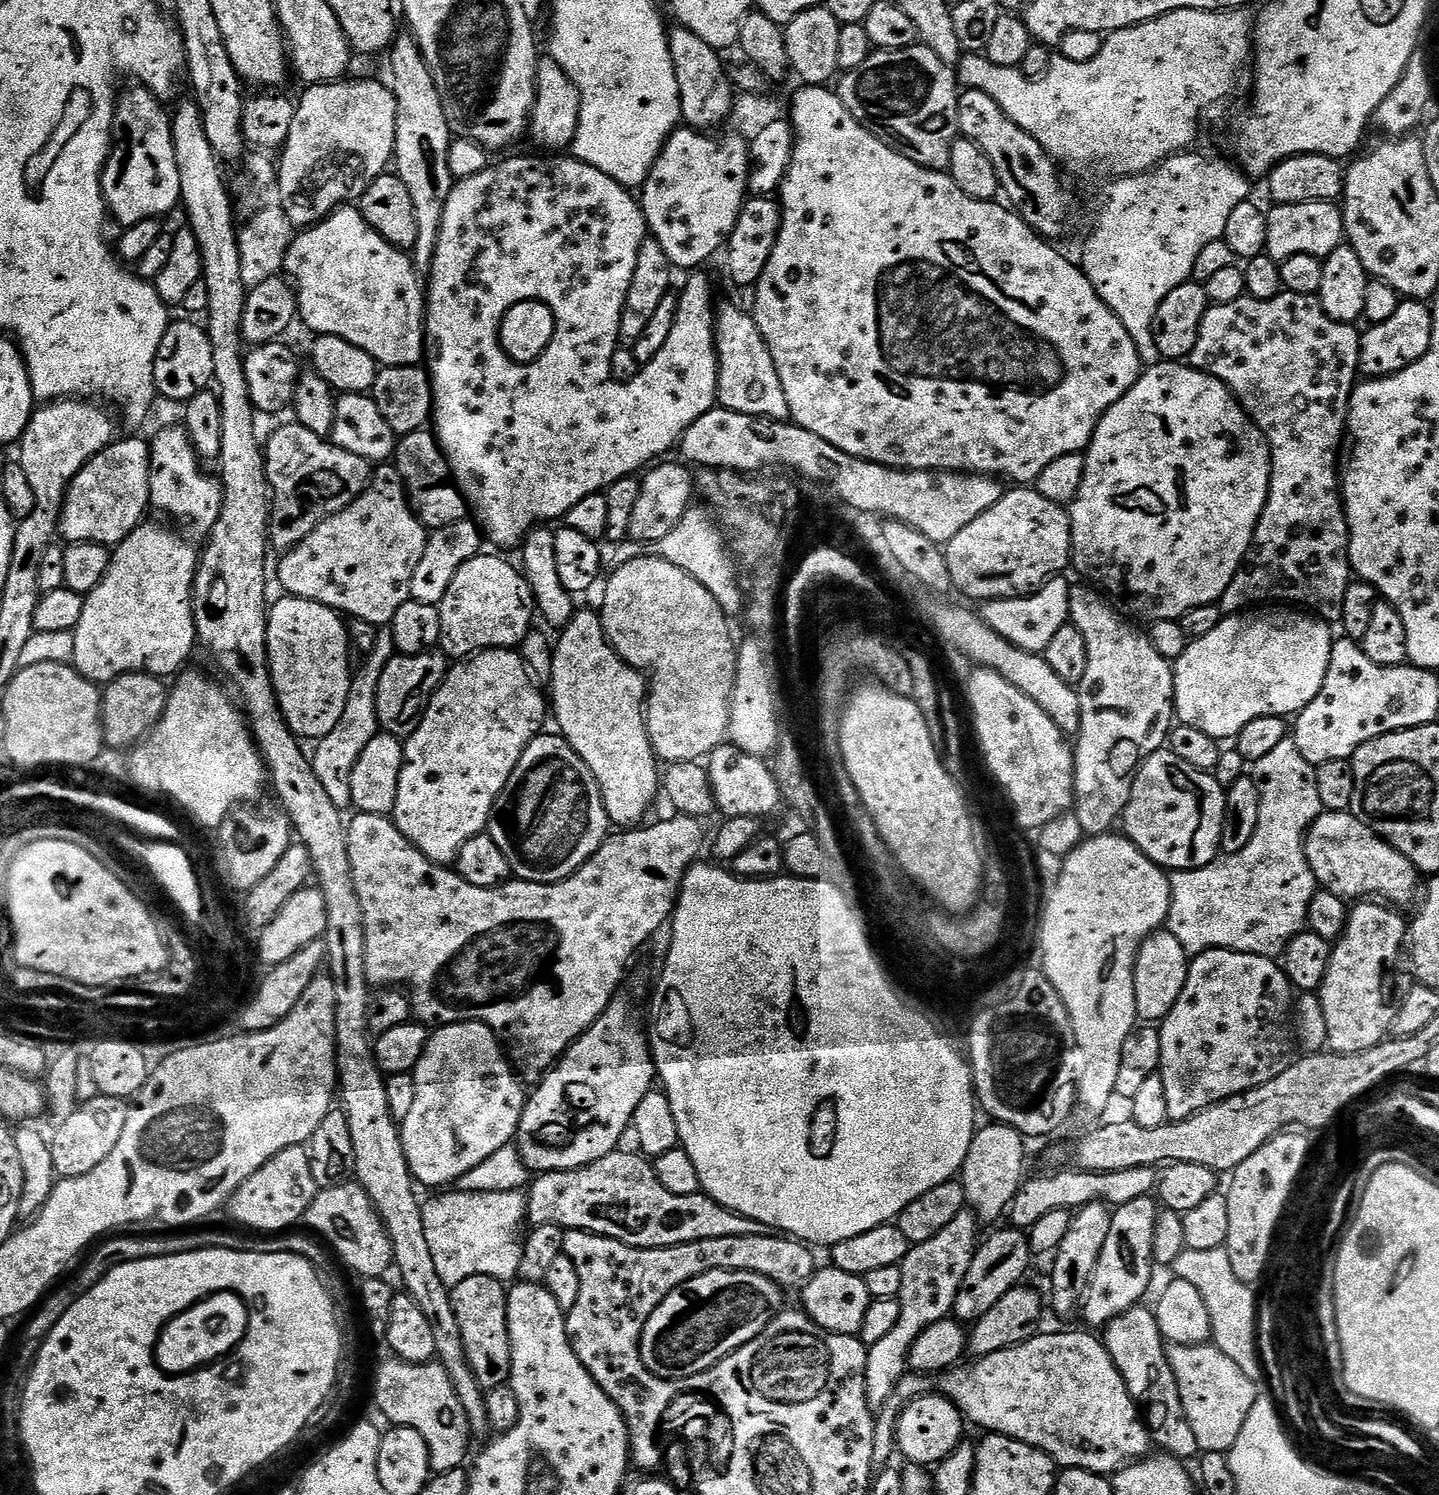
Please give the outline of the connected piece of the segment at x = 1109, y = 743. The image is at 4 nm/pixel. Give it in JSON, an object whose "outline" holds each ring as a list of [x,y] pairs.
{"outline":[[[1095,587],[1072,588],[1070,594],[1071,623],[1082,630],[1086,638],[1086,678],[1078,686],[1080,705],[1084,711],[1084,724],[1074,740],[1076,758],[1076,790],[1074,813],[1081,822],[1085,837],[1107,836],[1117,827],[1123,817],[1124,808],[1130,802],[1136,771],[1150,754],[1161,751],[1169,743],[1174,727],[1174,671],[1173,665],[1148,641],[1143,631],[1127,624],[1110,605],[1109,601]]]}

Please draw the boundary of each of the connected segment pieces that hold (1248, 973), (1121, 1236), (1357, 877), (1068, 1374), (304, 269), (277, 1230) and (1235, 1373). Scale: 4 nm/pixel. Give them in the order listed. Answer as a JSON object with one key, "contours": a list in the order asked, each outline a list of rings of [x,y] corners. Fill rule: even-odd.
{"contours":[[[[1211,948],[1205,952],[1193,955],[1188,966],[1188,977],[1186,986],[1182,986],[1182,994],[1178,994],[1178,1002],[1174,1002],[1174,1010],[1159,1025],[1160,1041],[1162,1042],[1162,1058],[1160,1059],[1160,1071],[1158,1075],[1166,1085],[1166,1110],[1169,1121],[1185,1120],[1218,1102],[1222,1102],[1231,1096],[1242,1094],[1246,1090],[1254,1090],[1270,1078],[1278,1078],[1282,1070],[1286,1070],[1292,1065],[1294,1053],[1294,1028],[1290,1021],[1294,1016],[1294,989],[1283,967],[1273,957],[1259,956],[1258,954],[1246,954],[1245,952],[1235,952],[1225,948]]],[[[1152,1196],[1134,1198],[1134,1202],[1119,1205],[1112,1213],[1110,1234],[1102,1246],[1098,1266],[1094,1270],[1088,1291],[1082,1301],[1082,1316],[1089,1329],[1100,1330],[1118,1314],[1137,1307],[1152,1284],[1154,1265],[1154,1226],[1158,1204]]],[[[1351,811],[1321,812],[1308,830],[1304,849],[1310,870],[1314,870],[1316,875],[1317,885],[1325,892],[1338,894],[1345,902],[1364,902],[1369,898],[1379,898],[1389,905],[1401,906],[1400,904],[1408,904],[1412,899],[1417,899],[1422,876],[1416,871],[1410,858],[1398,854],[1394,846],[1374,834],[1374,830],[1367,828]]],[[[1045,1331],[1043,1334],[1031,1336],[1026,1342],[1010,1346],[1006,1350],[998,1350],[989,1356],[979,1357],[975,1362],[972,1362],[976,1364],[970,1365],[969,1368],[964,1368],[965,1366],[953,1366],[939,1377],[939,1391],[947,1396],[949,1400],[953,1400],[956,1403],[958,1410],[964,1415],[964,1419],[969,1425],[977,1424],[978,1427],[985,1428],[983,1430],[985,1433],[1009,1436],[1018,1442],[1026,1442],[1030,1446],[1042,1450],[1047,1456],[1052,1457],[1061,1469],[1081,1468],[1082,1470],[1097,1472],[1100,1476],[1115,1474],[1121,1468],[1127,1468],[1128,1465],[1145,1459],[1153,1451],[1152,1433],[1149,1432],[1148,1425],[1144,1423],[1142,1413],[1136,1407],[1134,1398],[1130,1398],[1130,1390],[1126,1390],[1126,1382],[1122,1378],[1122,1374],[1118,1374],[1118,1366],[1114,1366],[1114,1362],[1106,1350],[1103,1339],[1091,1331],[1083,1331],[1048,1333]]],[[[341,206],[335,212],[331,212],[326,219],[320,220],[310,228],[306,228],[295,233],[289,252],[285,256],[283,271],[290,277],[298,293],[298,316],[306,327],[316,336],[333,336],[342,338],[375,358],[377,365],[385,368],[397,368],[398,366],[416,366],[425,359],[426,345],[424,343],[424,314],[426,311],[426,292],[422,287],[422,276],[415,264],[412,263],[412,257],[405,249],[395,248],[378,230],[374,230],[366,222],[366,218],[360,213],[359,207]]],[[[303,1144],[290,1146],[274,1154],[274,1158],[270,1158],[262,1170],[250,1174],[250,1178],[238,1186],[226,1205],[226,1212],[244,1227],[241,1229],[256,1234],[280,1234],[291,1229],[288,1228],[291,1224],[299,1220],[301,1223],[307,1217],[308,1208],[314,1202],[317,1191],[307,1147]]],[[[1208,1342],[1196,1345],[1173,1344],[1168,1348],[1168,1361],[1174,1370],[1174,1378],[1178,1378],[1178,1394],[1182,1394],[1182,1406],[1186,1410],[1186,1418],[1194,1430],[1194,1435],[1198,1437],[1201,1453],[1222,1452],[1226,1454],[1232,1449],[1234,1442],[1238,1442],[1238,1433],[1241,1432],[1256,1401],[1258,1384],[1251,1381],[1239,1369],[1237,1363],[1232,1362],[1222,1350]]]]}

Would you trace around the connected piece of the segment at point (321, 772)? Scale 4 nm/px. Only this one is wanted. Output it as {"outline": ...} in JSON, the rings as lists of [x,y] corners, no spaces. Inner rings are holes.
{"outline":[[[382,626],[377,629],[374,650],[367,653],[360,669],[353,673],[349,681],[346,709],[343,710],[339,725],[317,741],[315,752],[312,752],[312,765],[318,777],[318,782],[325,787],[330,802],[341,810],[349,809],[352,805],[351,775],[354,772],[358,757],[366,745],[380,731],[377,718],[377,692],[385,666],[396,654],[393,646],[391,627]]]}

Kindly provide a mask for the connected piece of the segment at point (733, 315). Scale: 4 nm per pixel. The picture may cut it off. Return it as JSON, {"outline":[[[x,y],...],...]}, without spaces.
{"outline":[[[724,302],[721,308],[719,305],[716,312],[716,357],[719,368],[716,395],[720,408],[729,408],[738,414],[765,416],[768,420],[787,421],[789,419],[786,390],[782,390],[782,382],[774,366],[774,358],[770,358],[770,350],[758,330],[755,315],[736,310],[731,302]]]}

